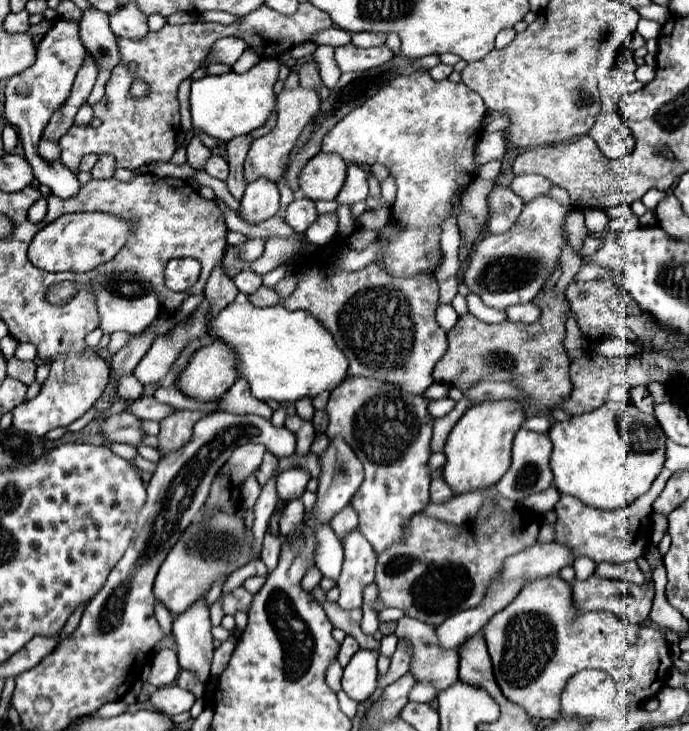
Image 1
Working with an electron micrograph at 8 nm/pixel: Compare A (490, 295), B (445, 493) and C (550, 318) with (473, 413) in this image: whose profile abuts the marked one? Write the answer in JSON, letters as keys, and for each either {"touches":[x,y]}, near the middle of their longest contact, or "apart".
{"A":"apart","B":{"touches":[446,482]},"C":{"touches":[522,408]}}

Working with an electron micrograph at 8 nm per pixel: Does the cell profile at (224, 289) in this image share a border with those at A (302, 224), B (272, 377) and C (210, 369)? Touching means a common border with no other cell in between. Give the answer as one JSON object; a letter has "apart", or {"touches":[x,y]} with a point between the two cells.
{"A":"apart","B":{"touches":[226,306]},"C":"apart"}

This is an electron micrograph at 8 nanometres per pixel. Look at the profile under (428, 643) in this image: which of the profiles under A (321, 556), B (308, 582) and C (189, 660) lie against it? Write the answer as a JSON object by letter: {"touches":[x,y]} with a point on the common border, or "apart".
{"A":"apart","B":"apart","C":"apart"}

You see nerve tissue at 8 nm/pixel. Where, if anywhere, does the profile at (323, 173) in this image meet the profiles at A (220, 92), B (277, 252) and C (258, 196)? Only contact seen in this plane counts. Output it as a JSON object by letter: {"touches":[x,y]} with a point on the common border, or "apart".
{"A":"apart","B":"apart","C":"apart"}

